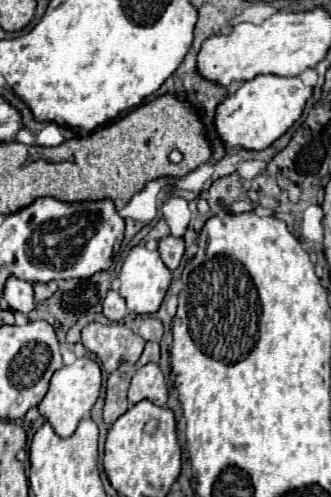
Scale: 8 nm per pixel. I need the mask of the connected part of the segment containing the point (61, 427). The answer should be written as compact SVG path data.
M82 357L76 359L72 365L64 365L62 369L58 369L52 379L50 379L50 387L46 397L40 401L38 409L40 415L52 425L52 429L60 435L60 437L70 437L76 431L78 421L92 409L92 405L96 403L98 395L100 395L100 385L102 385L102 373L96 361Z

